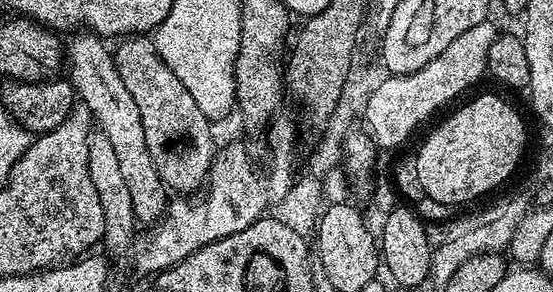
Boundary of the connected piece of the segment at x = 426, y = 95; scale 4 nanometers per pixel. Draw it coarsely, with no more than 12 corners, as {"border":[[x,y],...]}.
{"border":[[472,25],[365,104],[375,147],[398,147],[487,74],[496,28]]}

